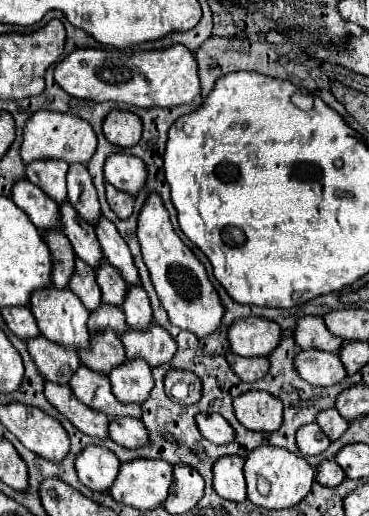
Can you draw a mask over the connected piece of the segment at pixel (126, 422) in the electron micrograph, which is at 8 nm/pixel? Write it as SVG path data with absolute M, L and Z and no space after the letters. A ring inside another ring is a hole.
M130 416L122 420L110 420L110 438L126 448L138 448L148 442L148 434L142 420L134 420Z

